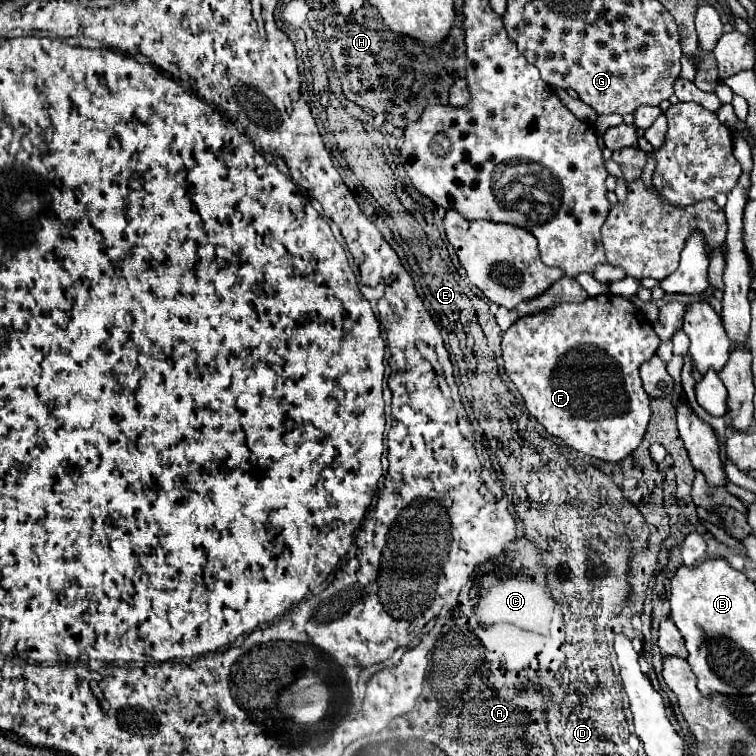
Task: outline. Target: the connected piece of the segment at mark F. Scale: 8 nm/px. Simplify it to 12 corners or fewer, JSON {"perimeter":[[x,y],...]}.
{"perimeter":[[607,294],[519,318],[504,369],[569,448],[619,462],[659,336]]}

